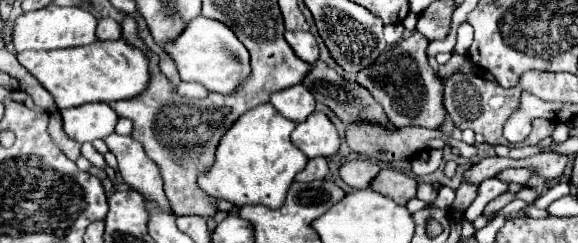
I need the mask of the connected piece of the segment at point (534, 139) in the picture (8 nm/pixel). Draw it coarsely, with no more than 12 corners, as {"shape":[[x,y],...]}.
{"shape":[[534,120],[530,136],[520,146],[538,146],[554,132],[548,120]]}

